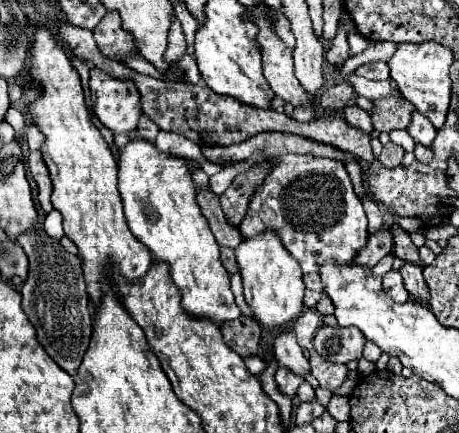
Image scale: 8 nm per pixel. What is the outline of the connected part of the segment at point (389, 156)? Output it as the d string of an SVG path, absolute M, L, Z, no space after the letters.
M388 143L388 145L384 145L384 149L382 149L382 153L380 153L380 163L386 167L386 169L394 169L394 167L398 167L400 163L402 163L402 157L404 157L404 149L400 147L400 145L396 145L396 143Z

